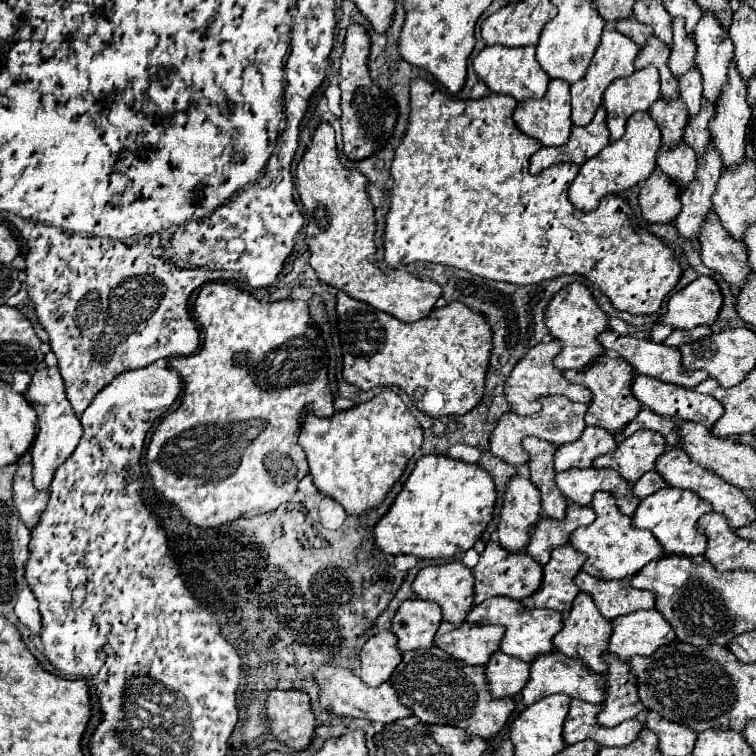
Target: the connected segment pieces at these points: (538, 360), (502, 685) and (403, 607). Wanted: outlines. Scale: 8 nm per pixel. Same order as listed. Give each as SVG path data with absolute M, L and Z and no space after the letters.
M549 341L549 343L537 343L535 347L531 347L525 357L513 367L511 375L505 381L505 397L507 403L511 405L511 411L517 415L529 415L535 413L539 403L537 399L543 395L565 395L571 401L579 401L579 403L589 403L591 401L591 391L583 385L573 385L569 383L563 373L553 365L553 357L559 353L561 343L559 341Z
M495 651L485 667L487 691L495 697L513 697L529 679L529 663L501 651Z
M407 599L399 605L391 631L397 635L397 649L411 651L433 645L433 635L439 629L441 611L433 601Z

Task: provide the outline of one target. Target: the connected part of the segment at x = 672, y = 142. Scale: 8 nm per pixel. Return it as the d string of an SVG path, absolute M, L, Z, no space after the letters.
M657 99L651 109L649 115L655 119L655 123L661 129L663 135L663 147L665 151L675 149L683 137L683 129L687 125L687 109L683 107L681 101L675 103L663 103L663 99Z

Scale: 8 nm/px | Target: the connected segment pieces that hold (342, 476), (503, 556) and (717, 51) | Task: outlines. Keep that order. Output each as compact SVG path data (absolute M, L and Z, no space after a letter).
M391 389L331 417L307 413L299 433L299 445L307 453L313 483L319 491L339 501L351 515L359 515L383 501L421 443L421 425Z
M489 541L479 557L479 563L473 567L473 575L477 579L475 581L475 605L483 603L489 597L495 597L495 595L507 595L517 601L531 595L535 589L539 589L539 583L543 579L541 569L543 567L535 559L531 559L525 551L511 553L511 551L503 549L499 543Z
M703 13L703 19L695 27L695 43L695 65L703 77L703 97L715 107L727 83L727 69L733 61L733 43L711 13Z

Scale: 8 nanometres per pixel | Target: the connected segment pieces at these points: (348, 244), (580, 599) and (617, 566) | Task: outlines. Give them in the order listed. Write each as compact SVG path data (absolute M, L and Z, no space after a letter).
M321 121L311 137L311 145L309 149L305 149L301 161L297 163L297 171L295 171L295 187L299 191L301 203L305 207L305 219L307 219L307 229L305 229L305 243L307 249L311 253L309 257L309 265L315 269L315 275L319 281L327 283L329 287L335 287L343 293L347 293L353 299L365 301L371 307L385 311L401 321L413 323L419 321L421 317L425 317L433 307L437 297L441 295L441 287L435 281L421 281L417 277L413 277L409 271L405 269L391 269L391 267L381 267L375 261L375 207L371 205L367 191L365 191L365 183L367 177L345 167L339 159L337 153L337 145L335 145L335 131L329 123Z
M579 593L573 601L571 611L563 619L561 631L553 637L553 645L555 645L557 651L561 651L561 653L565 653L573 659L583 661L589 669L593 669L597 673L603 673L603 671L607 671L607 667L605 667L605 663L601 661L599 655L607 651L609 637L611 637L611 623L599 613L599 609L595 607L593 599L587 593Z
M603 491L595 493L591 507L597 515L595 521L587 527L579 527L569 537L569 543L579 553L587 555L587 563L583 565L585 573L599 579L625 579L625 577L635 575L649 561L663 557L663 547L659 545L655 535L651 535L651 531L635 529L631 525L631 519L617 509L613 495L603 493Z

